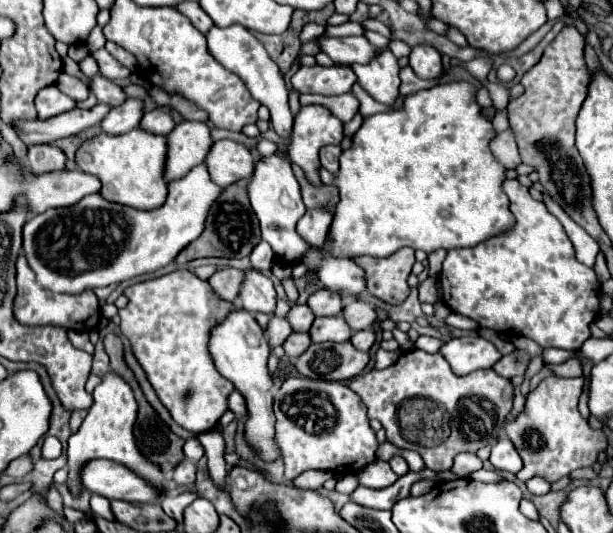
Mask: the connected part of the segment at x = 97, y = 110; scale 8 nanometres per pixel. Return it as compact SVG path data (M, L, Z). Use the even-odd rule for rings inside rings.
M94 105L92 109L80 109L74 107L72 111L46 119L46 121L20 121L16 125L16 133L26 145L36 145L36 143L54 143L62 137L72 137L76 133L82 133L88 127L98 125L106 115L110 107L108 105Z

